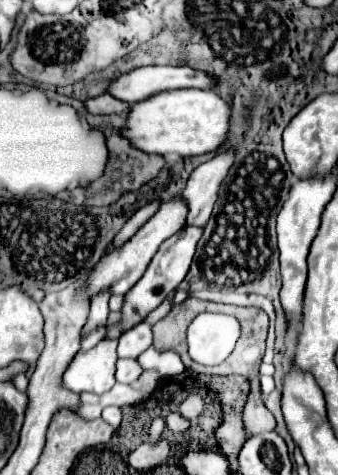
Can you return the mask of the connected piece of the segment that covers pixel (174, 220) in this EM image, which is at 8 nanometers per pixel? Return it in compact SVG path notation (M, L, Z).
M171 198L169 202L163 202L159 212L143 228L139 228L139 232L123 248L111 248L111 252L103 260L97 262L97 266L89 274L89 282L87 282L89 296L93 298L103 288L111 288L113 294L127 294L137 284L137 280L145 274L151 258L155 256L155 252L159 250L163 240L167 240L169 236L173 236L175 232L179 232L183 228L185 218L187 218L187 202L183 198Z

